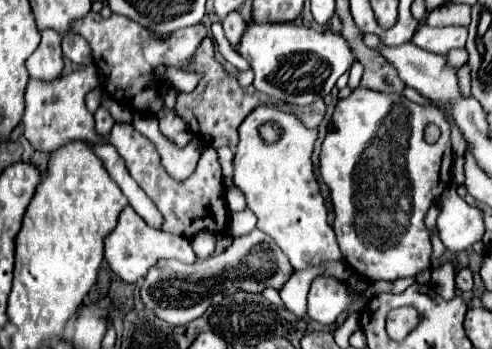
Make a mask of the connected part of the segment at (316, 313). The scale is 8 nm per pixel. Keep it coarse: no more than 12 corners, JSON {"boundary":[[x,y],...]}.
{"boundary":[[317,276],[307,316],[333,324],[351,306],[345,282]]}

